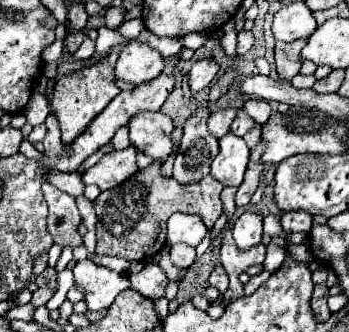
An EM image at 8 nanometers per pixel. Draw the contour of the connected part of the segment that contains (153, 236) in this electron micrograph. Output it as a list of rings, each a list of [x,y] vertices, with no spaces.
[[[151,163],[145,171],[139,171],[135,177],[127,179],[123,185],[117,185],[115,189],[103,191],[95,201],[95,213],[97,213],[97,253],[99,255],[115,255],[123,257],[127,261],[145,261],[153,255],[157,255],[165,247],[165,223],[173,213],[195,213],[203,219],[203,223],[211,229],[215,221],[221,217],[223,207],[221,207],[221,193],[223,185],[215,181],[211,175],[201,181],[201,185],[179,185],[173,179],[165,179],[161,175],[161,165]]]

